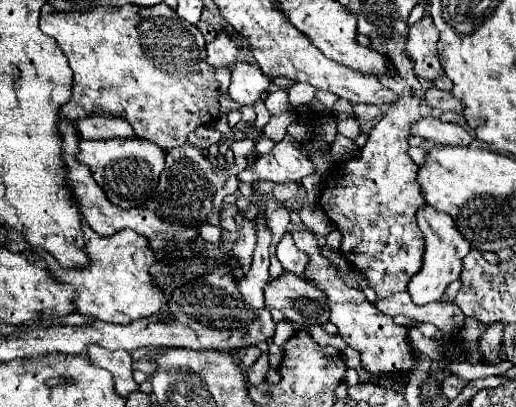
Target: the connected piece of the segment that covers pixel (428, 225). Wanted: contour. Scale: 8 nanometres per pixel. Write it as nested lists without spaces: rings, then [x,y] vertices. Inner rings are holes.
[[[424,206],[420,210],[418,224],[426,238],[426,252],[424,252],[422,270],[408,284],[408,294],[414,304],[424,306],[428,302],[436,302],[444,294],[446,286],[460,278],[462,260],[470,252],[470,244],[468,244],[468,240],[464,240],[464,236],[460,236],[456,226],[452,224],[452,218],[444,216],[444,212],[436,212],[432,206]]]

